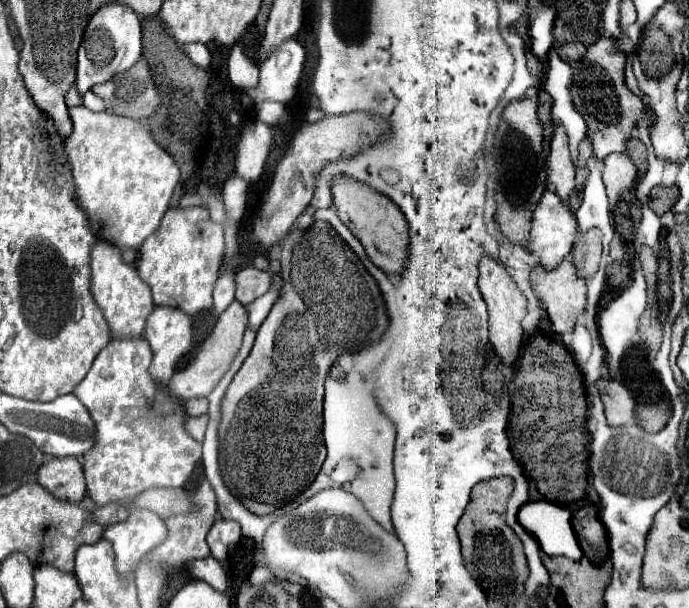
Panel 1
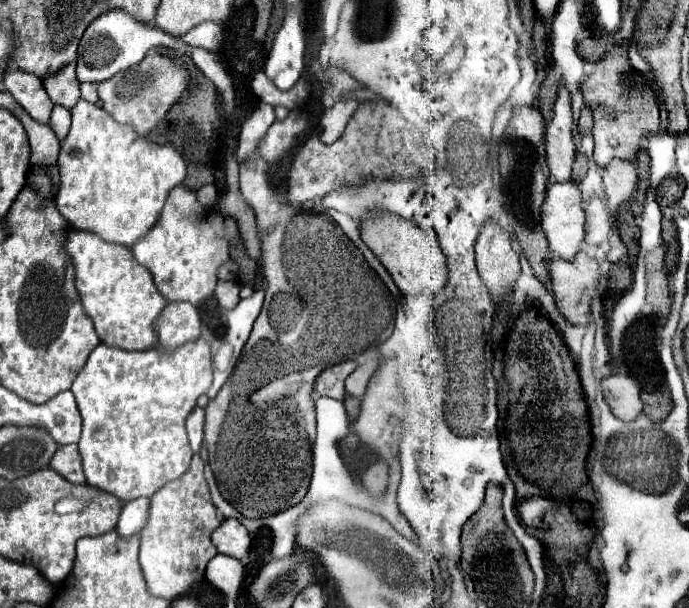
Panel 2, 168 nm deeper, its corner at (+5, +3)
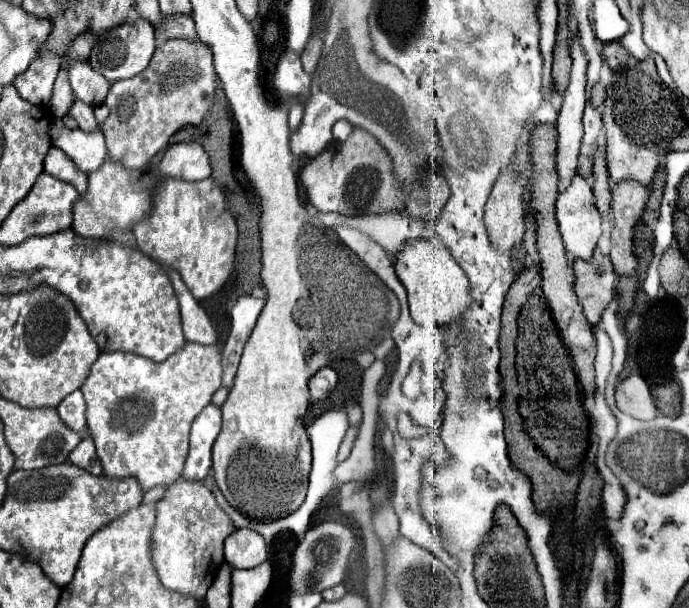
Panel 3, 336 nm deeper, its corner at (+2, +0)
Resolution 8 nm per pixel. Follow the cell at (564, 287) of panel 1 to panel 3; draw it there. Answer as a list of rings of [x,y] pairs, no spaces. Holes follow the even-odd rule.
[[[606,256],[592,258],[590,262],[576,260],[574,270],[576,270],[578,302],[584,306],[588,322],[598,324],[604,308],[610,304],[610,300],[616,294],[618,276],[612,268],[612,262]]]

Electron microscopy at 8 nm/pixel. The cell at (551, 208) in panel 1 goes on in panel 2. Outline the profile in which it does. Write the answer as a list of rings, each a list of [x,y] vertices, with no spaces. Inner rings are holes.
[[[573,181],[551,183],[547,187],[547,197],[545,197],[545,203],[541,205],[541,227],[547,235],[551,257],[569,261],[581,249],[583,237],[585,237],[585,213],[581,209],[581,191]]]

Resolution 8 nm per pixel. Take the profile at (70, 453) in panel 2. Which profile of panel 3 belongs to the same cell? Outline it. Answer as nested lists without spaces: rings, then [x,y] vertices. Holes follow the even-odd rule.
[[[86,436],[74,450],[72,454],[68,456],[68,460],[84,470],[88,470],[90,474],[94,476],[100,476],[102,474],[102,464],[96,456],[96,446],[94,446],[94,440],[90,436]]]

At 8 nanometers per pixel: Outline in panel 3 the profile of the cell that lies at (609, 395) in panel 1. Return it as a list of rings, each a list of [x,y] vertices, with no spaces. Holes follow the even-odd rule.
[[[630,374],[616,388],[616,404],[622,412],[638,420],[652,420],[658,416],[658,408],[652,400],[650,386],[640,374]]]

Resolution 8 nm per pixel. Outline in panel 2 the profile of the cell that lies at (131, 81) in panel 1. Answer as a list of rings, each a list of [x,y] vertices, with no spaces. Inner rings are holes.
[[[149,51],[141,63],[123,73],[117,73],[109,81],[103,81],[97,91],[105,111],[109,111],[119,123],[131,123],[139,135],[147,135],[165,117],[169,107],[179,101],[187,85],[189,73],[183,63],[171,61],[159,53],[151,55]]]

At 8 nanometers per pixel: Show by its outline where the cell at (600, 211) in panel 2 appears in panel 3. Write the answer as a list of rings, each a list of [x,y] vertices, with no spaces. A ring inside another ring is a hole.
[[[600,146],[594,154],[594,196],[600,214],[610,214],[610,182],[608,182],[608,164],[606,150]]]

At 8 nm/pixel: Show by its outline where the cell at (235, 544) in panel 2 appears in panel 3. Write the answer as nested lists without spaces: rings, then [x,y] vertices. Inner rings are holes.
[[[248,528],[232,532],[224,542],[224,552],[226,552],[226,562],[232,568],[244,568],[244,570],[256,568],[260,562],[268,558],[264,538]]]

